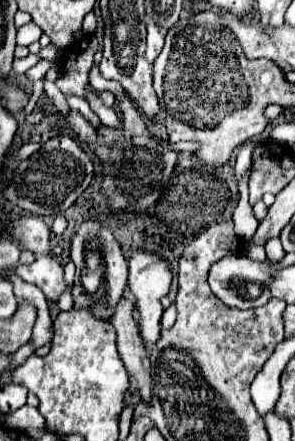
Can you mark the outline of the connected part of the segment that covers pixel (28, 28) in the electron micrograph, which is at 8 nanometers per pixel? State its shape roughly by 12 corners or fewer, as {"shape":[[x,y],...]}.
{"shape":[[34,22],[17,30],[16,43],[28,47],[43,31]]}

